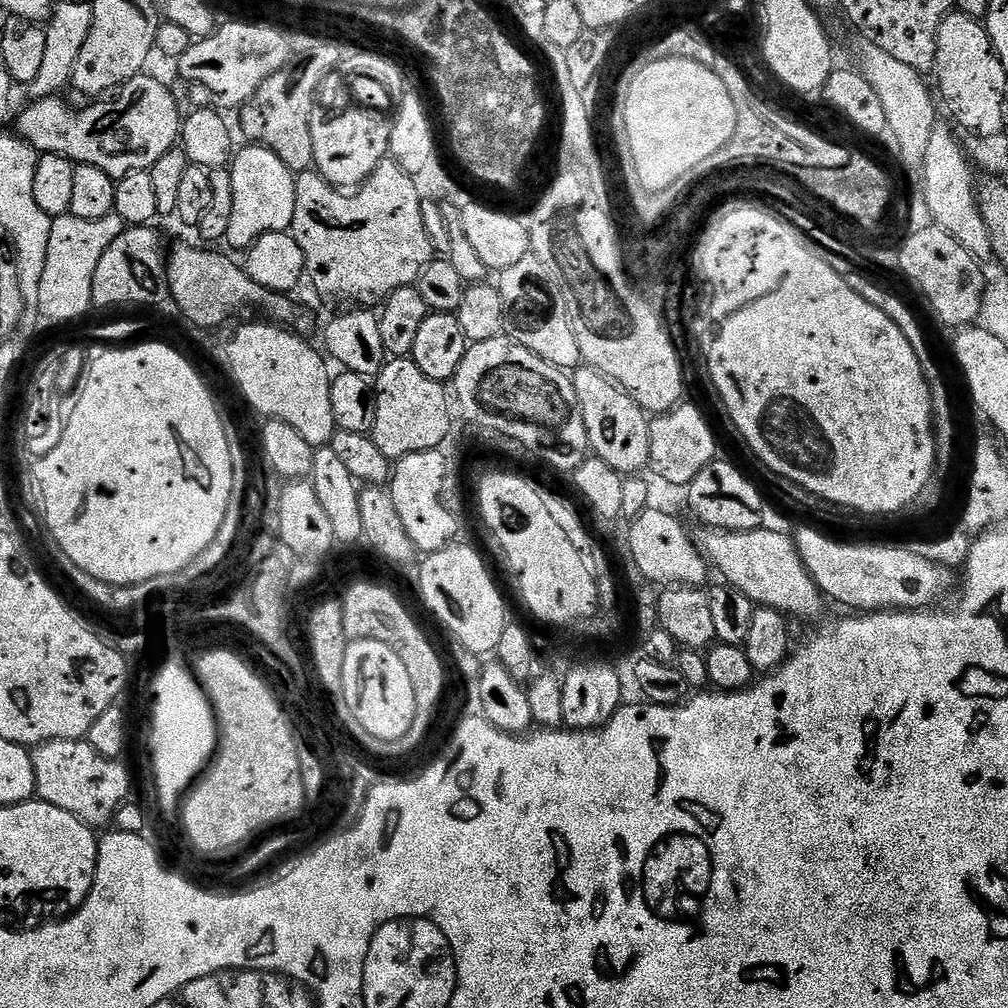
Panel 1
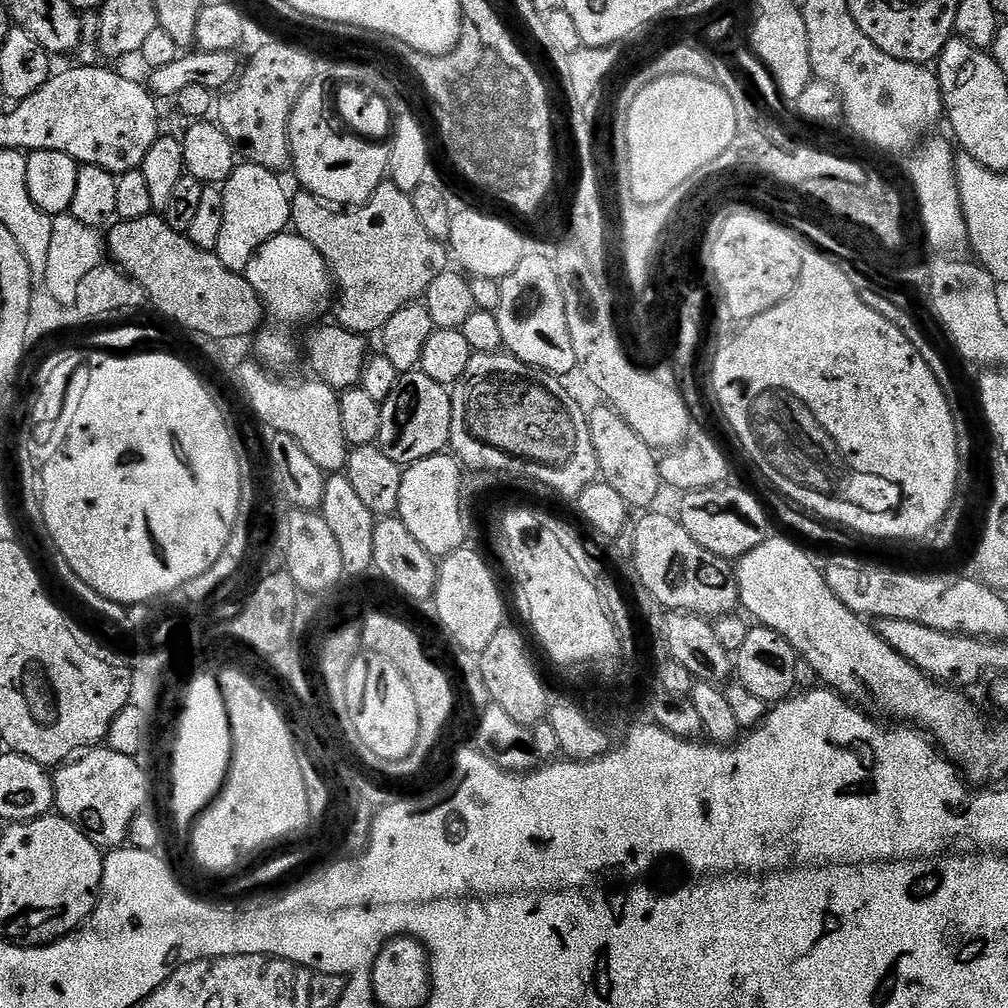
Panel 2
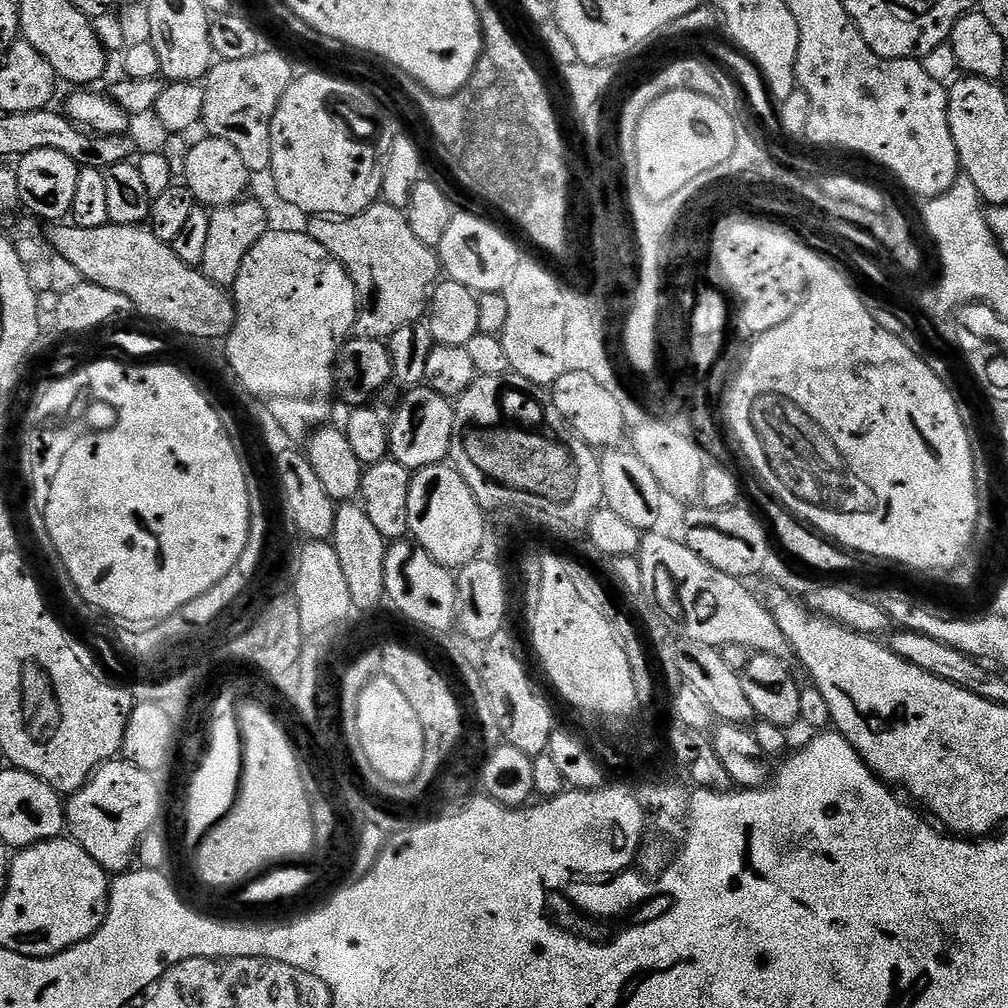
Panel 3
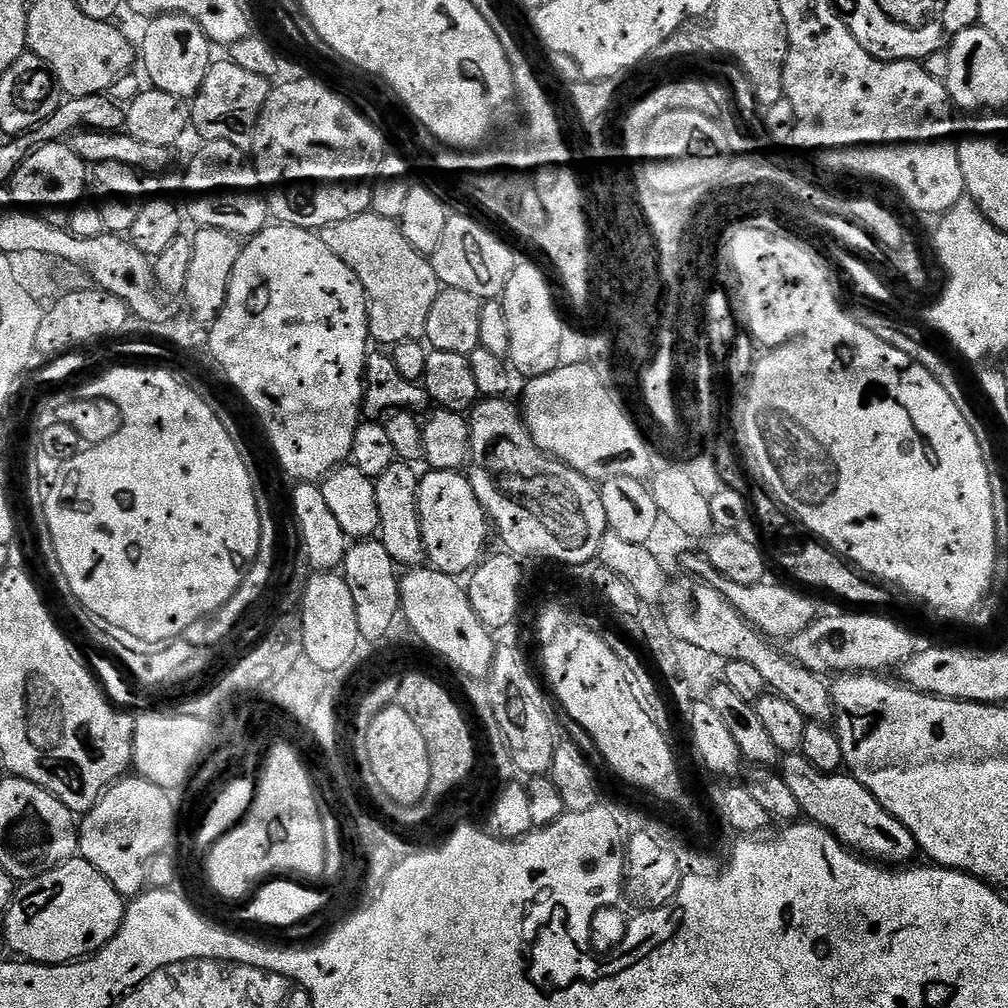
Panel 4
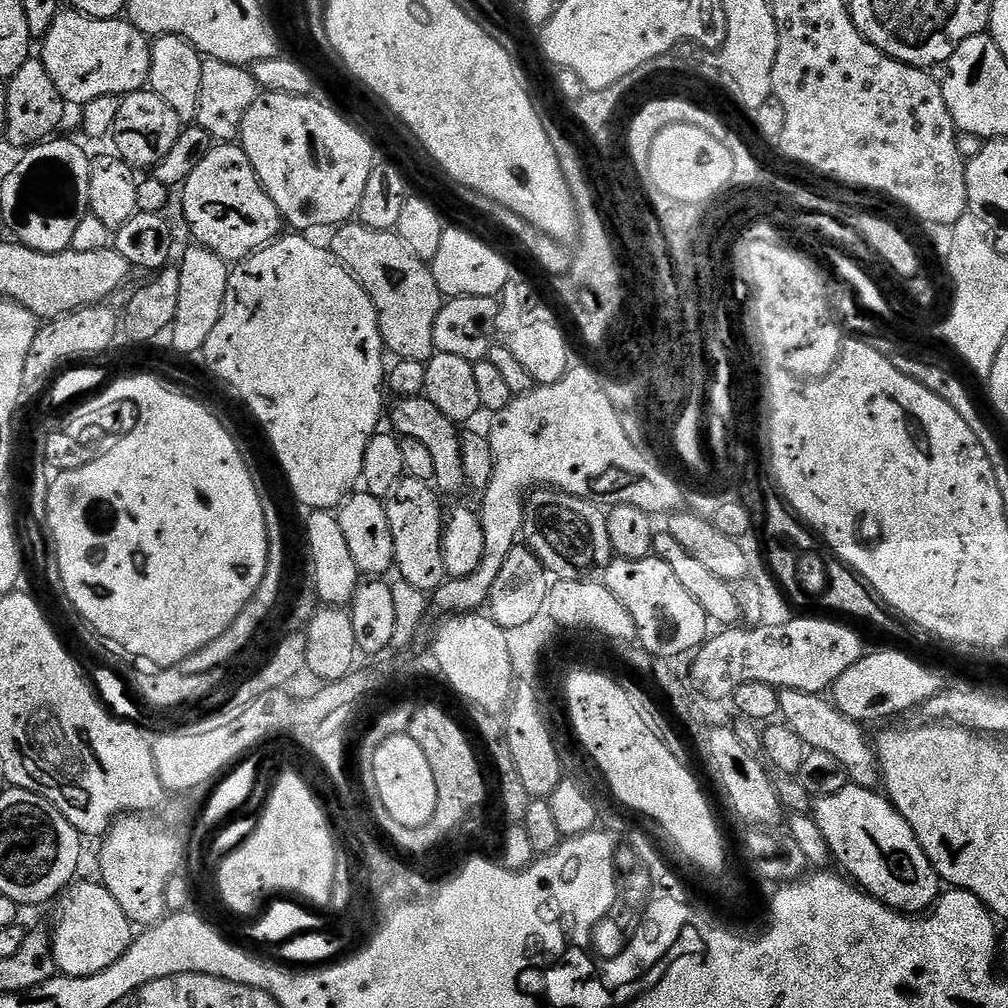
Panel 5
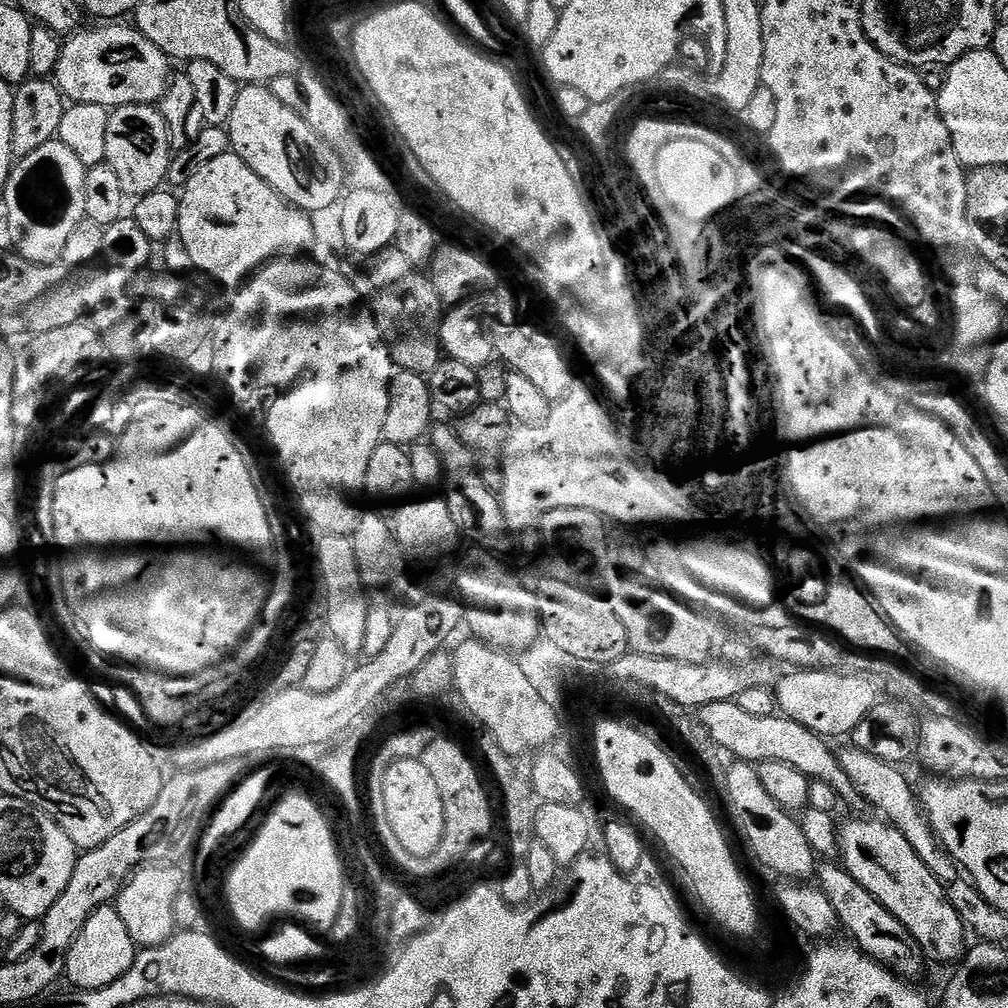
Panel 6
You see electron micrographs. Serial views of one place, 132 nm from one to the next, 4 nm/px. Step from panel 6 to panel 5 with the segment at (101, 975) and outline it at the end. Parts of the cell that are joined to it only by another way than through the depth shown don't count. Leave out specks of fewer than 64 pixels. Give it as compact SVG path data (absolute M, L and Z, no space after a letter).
M80 883L69 884L55 901L56 921L50 927L50 935L57 969L65 976L86 978L102 974L102 970L114 966L126 954L134 939L134 925L122 914L122 906L118 906L114 894L103 883Z

